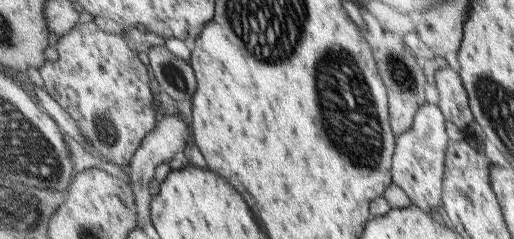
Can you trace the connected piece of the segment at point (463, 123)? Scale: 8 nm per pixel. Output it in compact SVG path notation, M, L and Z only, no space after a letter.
M440 67L435 71L435 86L438 91L437 105L443 111L444 119L464 131L473 123L465 89L454 69Z

